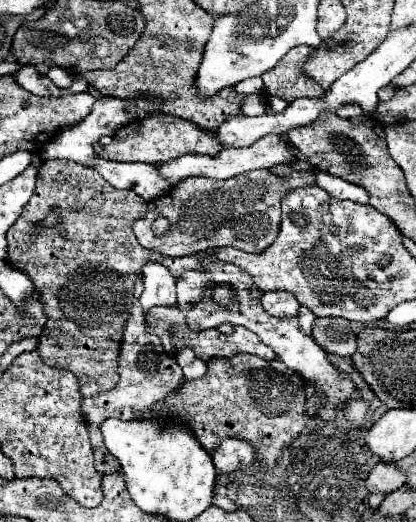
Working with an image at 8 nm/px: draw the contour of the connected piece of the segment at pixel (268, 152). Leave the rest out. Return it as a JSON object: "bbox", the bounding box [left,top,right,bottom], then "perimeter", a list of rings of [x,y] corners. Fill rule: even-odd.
{"bbox":[157,133,297,183],"perimeter":[[[269,133],[261,139],[257,139],[251,147],[245,147],[245,149],[223,149],[219,155],[215,157],[209,157],[209,155],[183,155],[179,159],[173,159],[165,165],[157,165],[157,171],[169,179],[171,183],[177,183],[185,177],[195,177],[195,175],[201,175],[201,177],[213,177],[213,179],[231,179],[235,175],[241,175],[241,173],[247,173],[247,171],[253,171],[253,169],[267,169],[267,167],[273,167],[273,165],[287,165],[291,163],[293,159],[297,159],[291,151],[289,151],[289,143],[287,139],[281,135],[275,135],[275,133]]]}

